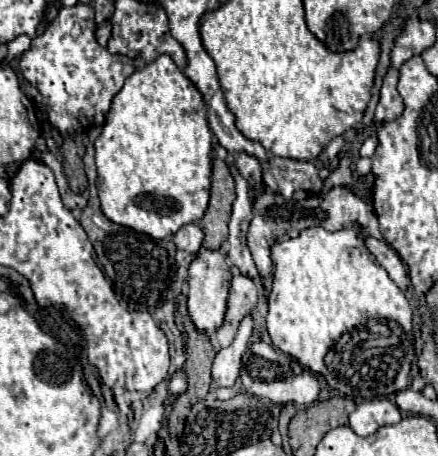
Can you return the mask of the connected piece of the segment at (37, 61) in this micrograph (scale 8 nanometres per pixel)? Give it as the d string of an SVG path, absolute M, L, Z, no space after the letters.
M83 4L61 8L43 36L35 38L31 48L19 60L23 78L45 98L49 121L62 136L87 130L89 126L101 126L113 96L135 68L133 58L109 54L107 48L97 44L93 8Z

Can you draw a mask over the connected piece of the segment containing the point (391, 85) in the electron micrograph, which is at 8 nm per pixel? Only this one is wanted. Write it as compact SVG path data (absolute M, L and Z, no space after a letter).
M389 68L387 76L383 78L381 84L381 98L375 110L375 122L383 122L383 120L393 120L403 112L403 102L399 98L397 92L397 82L399 82L399 70Z

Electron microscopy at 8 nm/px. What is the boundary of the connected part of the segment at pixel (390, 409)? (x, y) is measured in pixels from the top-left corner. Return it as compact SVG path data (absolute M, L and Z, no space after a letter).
M371 398L361 402L349 416L349 426L359 436L371 436L385 424L397 424L401 420L399 408L387 398Z

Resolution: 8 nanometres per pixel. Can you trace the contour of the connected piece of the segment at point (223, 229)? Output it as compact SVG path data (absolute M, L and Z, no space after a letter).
M213 160L213 188L211 202L201 218L201 226L205 232L203 246L209 250L219 248L227 240L227 224L231 218L231 204L235 200L235 180L225 164L225 160Z

